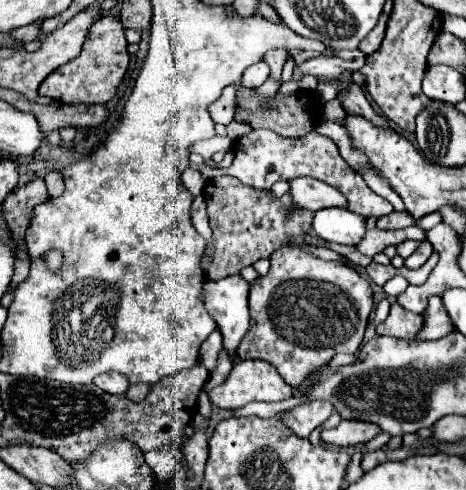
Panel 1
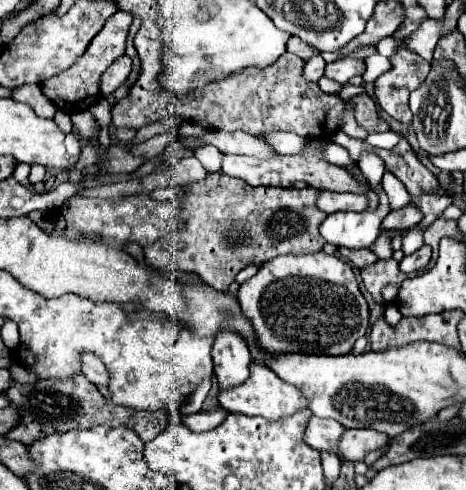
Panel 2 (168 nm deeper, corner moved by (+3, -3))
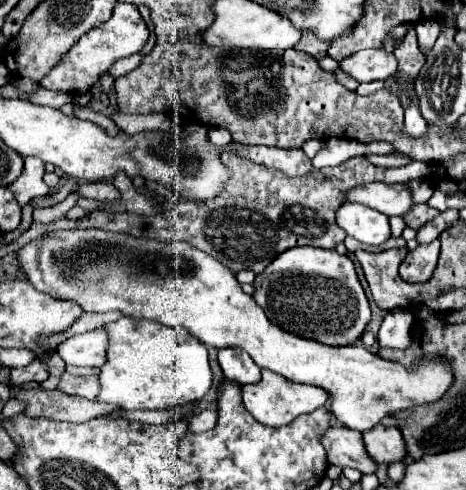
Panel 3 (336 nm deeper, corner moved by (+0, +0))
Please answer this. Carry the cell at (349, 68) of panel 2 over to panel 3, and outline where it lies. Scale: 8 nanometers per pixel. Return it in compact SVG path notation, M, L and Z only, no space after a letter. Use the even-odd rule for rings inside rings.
M384 48L378 50L360 50L350 58L340 62L340 68L354 76L358 82L388 80L398 72L398 62L394 54L388 54Z

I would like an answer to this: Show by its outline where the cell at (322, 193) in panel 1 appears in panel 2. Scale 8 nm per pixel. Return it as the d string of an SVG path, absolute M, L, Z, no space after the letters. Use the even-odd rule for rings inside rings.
M319 191L317 207L325 213L337 211L365 211L367 197L353 195L353 193L335 193L335 191Z

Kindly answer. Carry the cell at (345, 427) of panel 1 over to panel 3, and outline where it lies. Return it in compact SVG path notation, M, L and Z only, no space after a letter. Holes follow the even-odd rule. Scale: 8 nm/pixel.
M374 426L372 430L364 432L364 444L368 454L378 462L378 464L394 464L406 458L406 446L404 446L404 438L402 432L398 428L384 428Z

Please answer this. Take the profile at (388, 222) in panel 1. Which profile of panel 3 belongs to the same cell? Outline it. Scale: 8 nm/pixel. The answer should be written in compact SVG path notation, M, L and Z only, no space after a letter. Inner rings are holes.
M416 204L416 206L404 216L404 220L406 220L406 226L418 230L418 228L422 228L426 222L430 222L432 218L436 218L436 214L438 214L438 210L430 208L428 204Z

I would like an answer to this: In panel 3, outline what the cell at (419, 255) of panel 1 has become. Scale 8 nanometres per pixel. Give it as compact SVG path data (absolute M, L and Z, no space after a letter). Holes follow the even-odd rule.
M434 240L432 244L420 244L416 250L410 250L404 262L400 264L400 276L412 284L430 280L438 264L438 254L440 254L438 240Z

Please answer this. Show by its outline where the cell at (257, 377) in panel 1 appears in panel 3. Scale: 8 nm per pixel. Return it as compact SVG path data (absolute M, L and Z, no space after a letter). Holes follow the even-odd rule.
M262 370L262 380L258 384L242 386L242 398L244 398L244 406L248 408L248 412L260 424L280 428L280 426L286 426L292 420L296 420L300 414L308 414L308 412L314 412L316 408L322 408L328 402L330 394L326 390L320 390L318 386L290 382L288 378L284 378L276 372Z

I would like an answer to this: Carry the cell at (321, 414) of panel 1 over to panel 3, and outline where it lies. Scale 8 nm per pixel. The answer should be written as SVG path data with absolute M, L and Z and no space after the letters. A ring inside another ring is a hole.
M332 426L322 436L322 446L328 452L328 462L340 468L356 468L362 474L374 474L378 464L364 452L362 434L346 426Z

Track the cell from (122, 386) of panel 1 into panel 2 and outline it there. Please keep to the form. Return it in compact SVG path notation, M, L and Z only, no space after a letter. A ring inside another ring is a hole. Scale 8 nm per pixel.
M83 353L83 375L93 383L93 385L109 385L109 371L101 363L99 357L93 353Z

